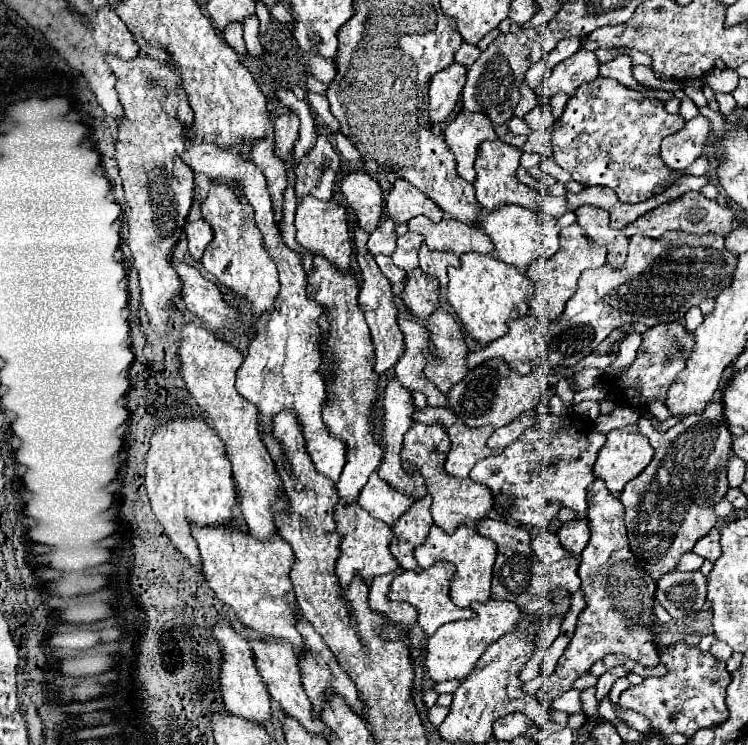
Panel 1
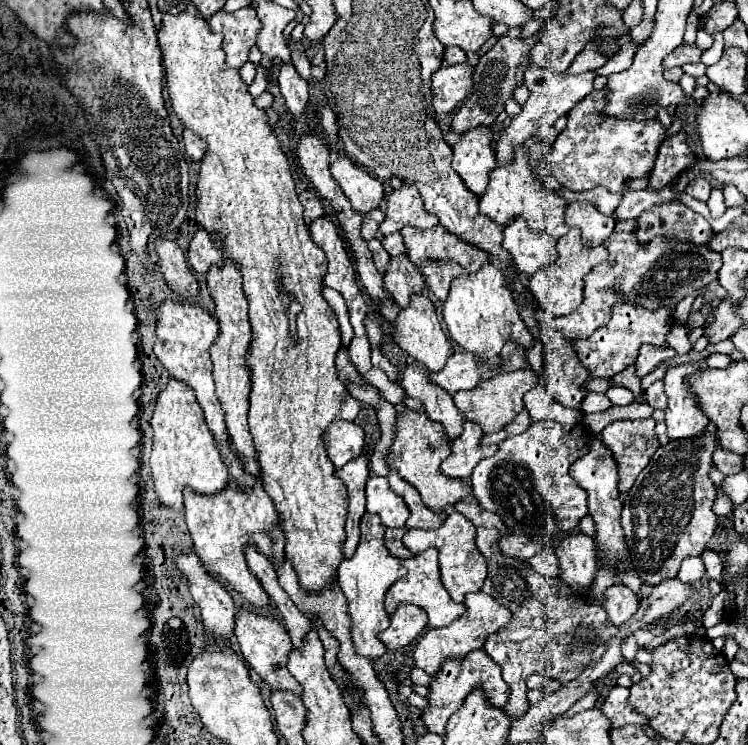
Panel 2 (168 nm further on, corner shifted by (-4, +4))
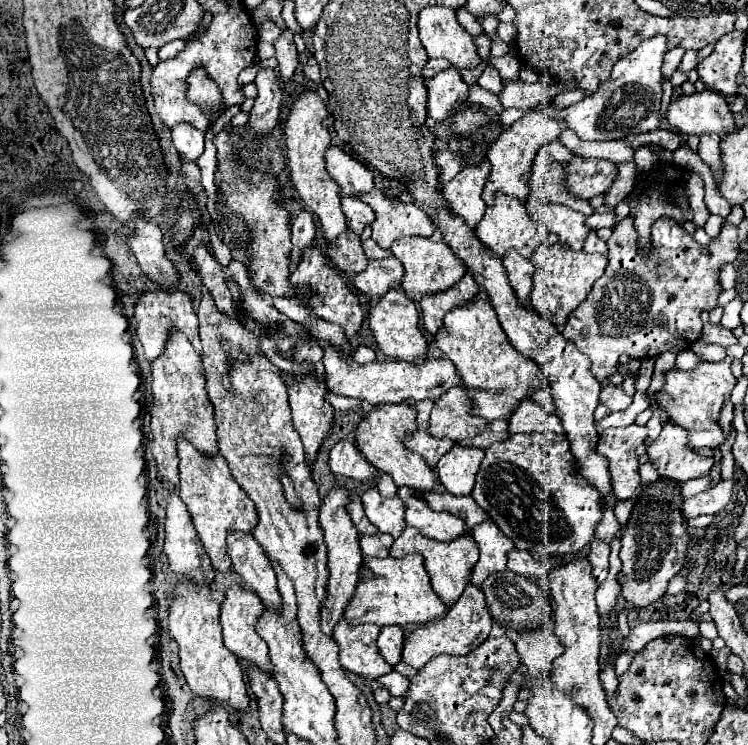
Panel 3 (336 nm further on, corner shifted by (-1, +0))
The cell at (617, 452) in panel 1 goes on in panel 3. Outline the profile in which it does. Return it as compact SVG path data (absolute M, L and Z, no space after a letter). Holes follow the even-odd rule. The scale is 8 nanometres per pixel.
M631 424L627 428L607 428L599 432L597 452L609 462L611 486L617 500L629 500L639 486L637 446L647 438L647 428Z

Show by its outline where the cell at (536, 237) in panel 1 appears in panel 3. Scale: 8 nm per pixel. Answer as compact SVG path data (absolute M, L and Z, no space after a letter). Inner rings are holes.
M511 250L511 254L507 254L507 258L503 260L503 266L511 288L515 290L515 296L519 298L519 302L525 302L533 288L533 262Z

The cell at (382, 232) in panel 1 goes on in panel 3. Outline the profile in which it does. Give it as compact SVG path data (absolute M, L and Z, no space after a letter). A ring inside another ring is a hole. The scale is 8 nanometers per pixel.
M347 196L341 200L341 210L345 214L349 230L355 230L355 234L361 234L367 224L375 220L375 214L369 204L361 202L357 196Z

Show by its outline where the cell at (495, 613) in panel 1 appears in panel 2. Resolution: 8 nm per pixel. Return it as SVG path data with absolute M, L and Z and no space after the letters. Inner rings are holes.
M474 592L474 594L466 594L466 614L462 614L456 622L452 622L450 626L446 628L432 628L428 630L420 642L416 644L416 650L414 650L414 664L418 668L422 668L424 672L428 672L430 676L434 676L444 660L448 658L454 658L454 660L462 660L464 656L468 656L472 650L478 650L484 646L486 638L490 634L494 634L496 630L504 628L506 622L510 622L510 610L506 610L502 604L498 604L494 598L490 598L488 594L484 592Z

